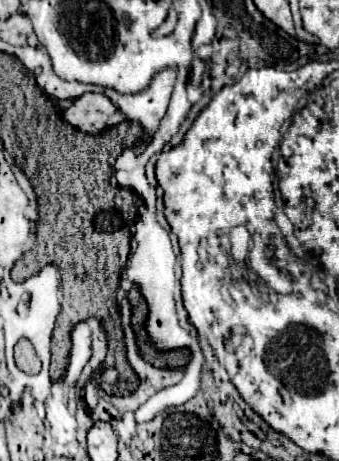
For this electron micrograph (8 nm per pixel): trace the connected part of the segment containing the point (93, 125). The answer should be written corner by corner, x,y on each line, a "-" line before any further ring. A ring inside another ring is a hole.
82,94
78,98
72,100
70,106
62,108
60,116
68,122
68,124
76,124
80,132
86,132
86,134
98,134
102,130
106,130
106,118
110,114
116,112
116,106
104,96
104,94

